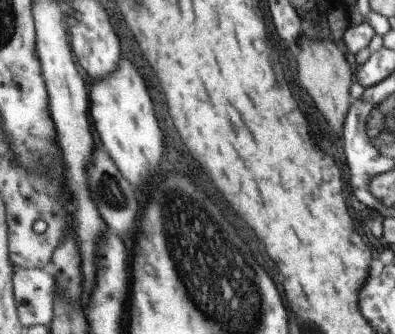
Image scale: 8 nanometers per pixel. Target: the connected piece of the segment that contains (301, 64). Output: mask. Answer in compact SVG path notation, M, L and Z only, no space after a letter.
M303 34L299 38L299 56L297 56L297 78L301 88L309 94L315 108L321 112L329 130L335 132L339 138L343 130L343 122L349 112L349 86L351 86L351 72L343 58L343 54L331 42L313 42L307 40Z

